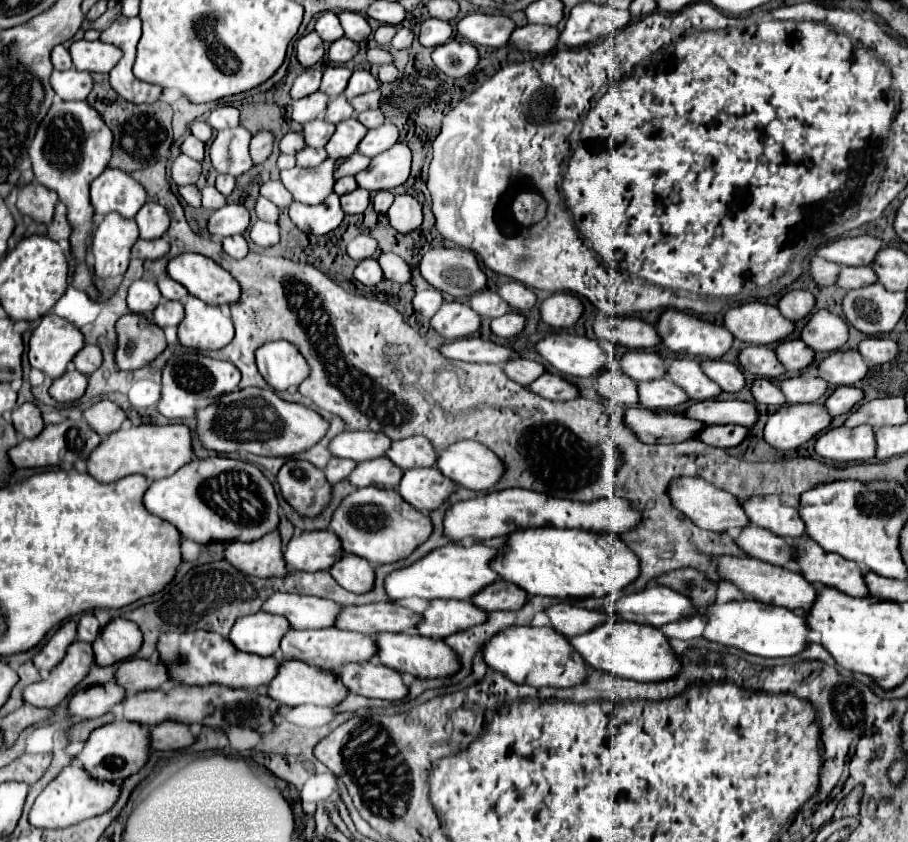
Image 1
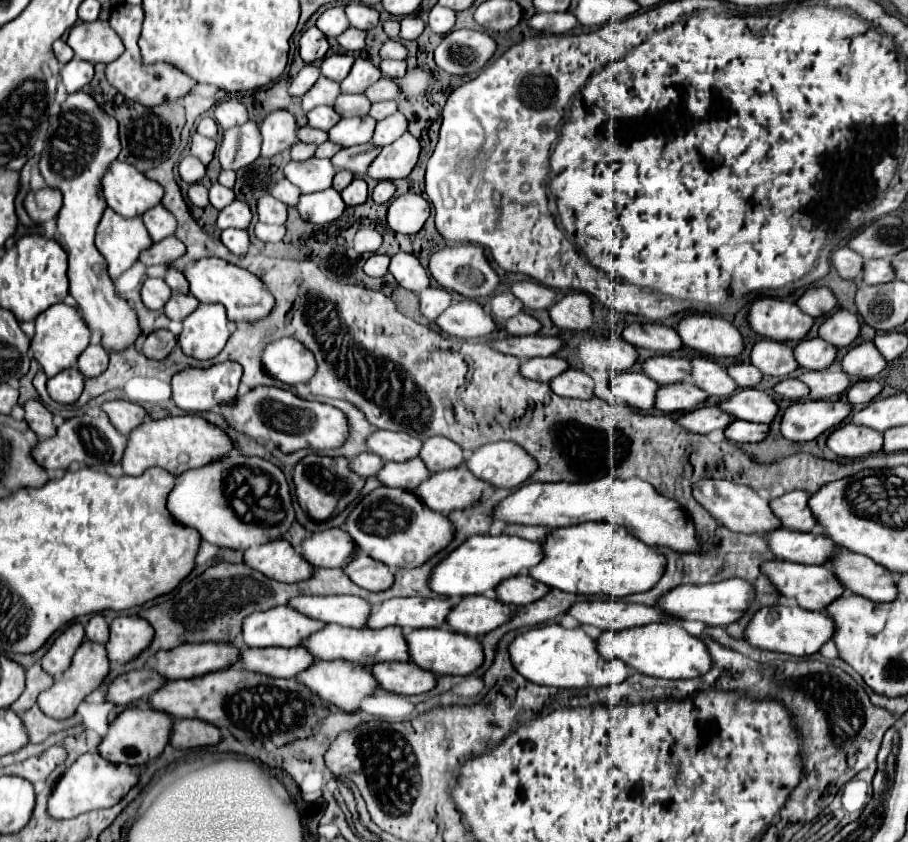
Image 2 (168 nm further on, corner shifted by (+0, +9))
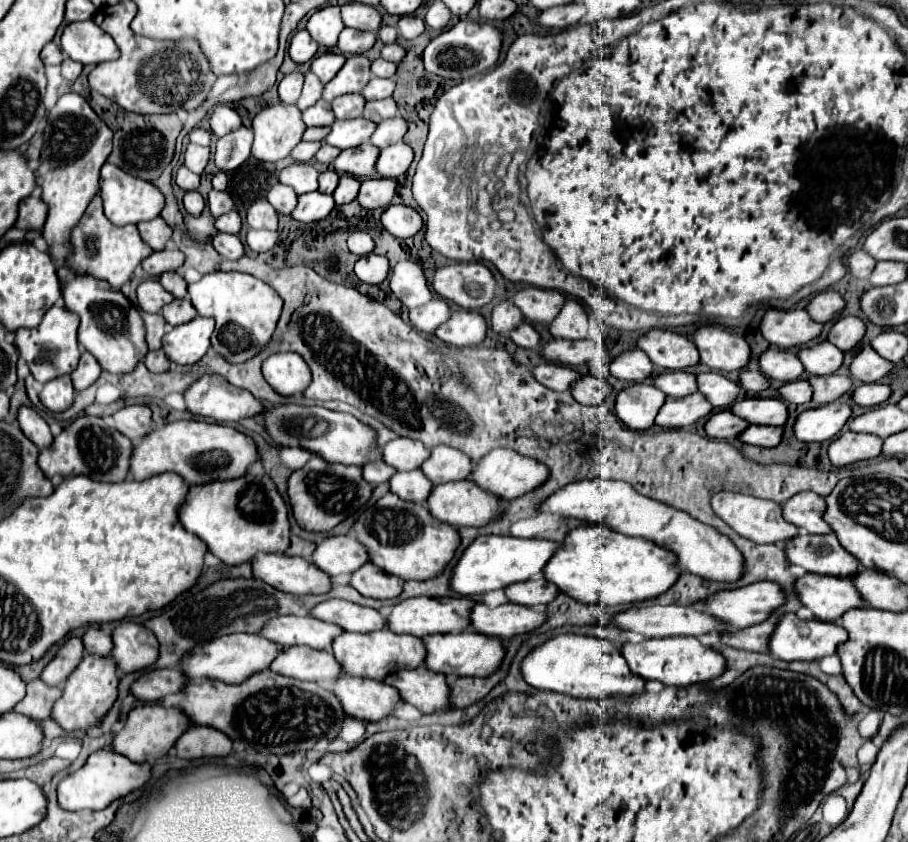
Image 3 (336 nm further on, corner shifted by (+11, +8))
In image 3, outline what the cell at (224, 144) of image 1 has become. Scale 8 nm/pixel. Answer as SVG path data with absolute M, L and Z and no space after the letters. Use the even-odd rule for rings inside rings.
M245 126L219 138L217 150L215 150L217 168L223 172L239 168L251 154L251 142L253 142L253 132Z

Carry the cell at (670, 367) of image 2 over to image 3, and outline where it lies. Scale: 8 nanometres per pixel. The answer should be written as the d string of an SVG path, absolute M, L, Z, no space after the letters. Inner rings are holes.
M673 370L673 372L665 372L665 374L657 376L655 386L659 390L663 390L667 396L683 398L697 390L697 378L695 378L695 374L689 374L685 370Z

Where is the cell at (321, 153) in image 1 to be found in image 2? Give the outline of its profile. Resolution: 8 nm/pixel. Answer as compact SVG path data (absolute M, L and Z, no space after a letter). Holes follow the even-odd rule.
M324 141L322 145L318 145L318 147L316 147L314 157L326 157L326 159L332 159L340 149L342 149L342 147L338 147L338 145L330 143L330 141Z

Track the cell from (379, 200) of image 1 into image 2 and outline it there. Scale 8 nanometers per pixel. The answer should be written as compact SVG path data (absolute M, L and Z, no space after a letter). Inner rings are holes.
M380 181L372 191L372 199L376 203L388 203L394 197L394 191L396 191L396 187L392 181Z

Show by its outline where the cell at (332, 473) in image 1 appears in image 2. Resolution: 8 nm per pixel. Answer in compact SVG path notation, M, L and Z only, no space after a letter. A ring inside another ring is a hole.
M360 453L352 459L348 459L350 463L350 469L356 473L356 475L362 475L362 477L370 477L374 473L378 473L378 467L382 467L382 459L374 453Z

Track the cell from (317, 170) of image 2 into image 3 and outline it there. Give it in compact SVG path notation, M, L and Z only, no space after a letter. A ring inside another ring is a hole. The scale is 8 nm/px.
M291 164L281 170L279 180L291 186L297 194L307 194L317 190L317 176L319 172L311 164Z

